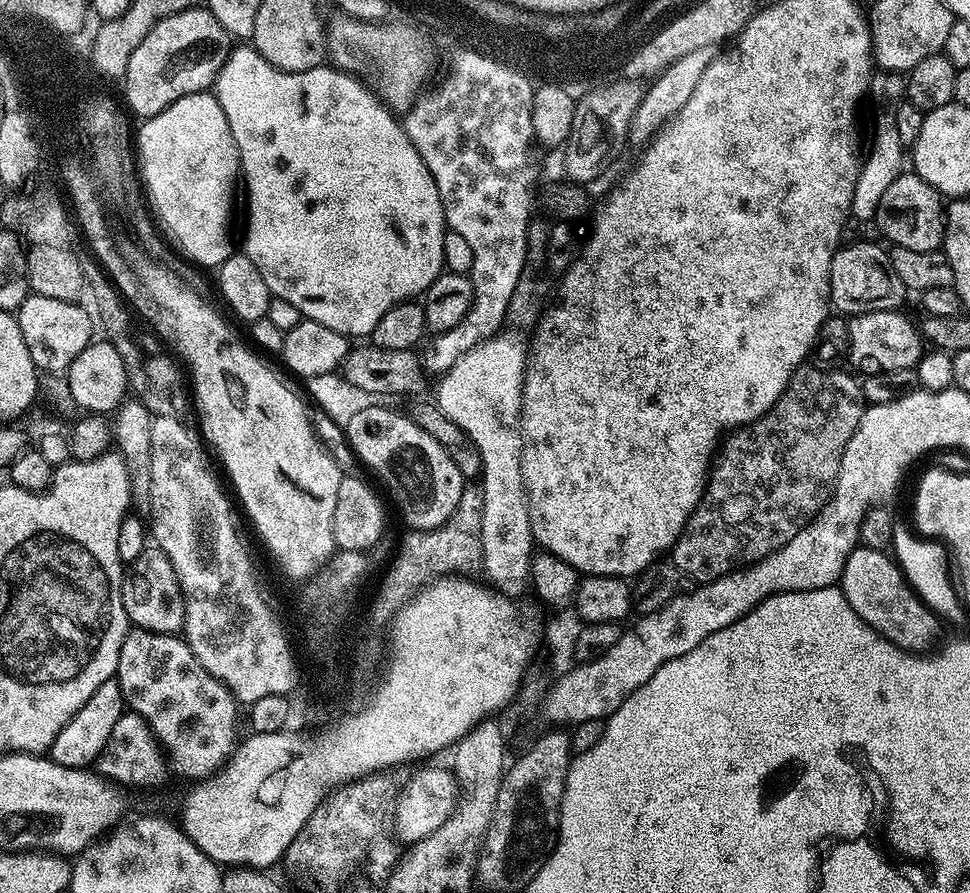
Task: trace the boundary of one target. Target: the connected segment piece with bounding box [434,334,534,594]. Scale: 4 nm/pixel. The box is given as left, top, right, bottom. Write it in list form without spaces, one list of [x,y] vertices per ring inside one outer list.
[[[497,334],[490,340],[483,340],[474,350],[462,354],[448,372],[439,377],[440,385],[436,388],[435,404],[442,414],[454,422],[478,446],[480,455],[480,471],[484,490],[484,505],[482,506],[482,561],[483,571],[488,571],[487,579],[497,589],[507,590],[516,594],[520,583],[530,576],[531,561],[534,555],[534,541],[531,514],[528,513],[528,492],[524,489],[524,479],[520,474],[520,450],[522,437],[518,431],[520,416],[520,390],[524,385],[524,366],[526,363],[525,345],[520,345],[512,336]]]

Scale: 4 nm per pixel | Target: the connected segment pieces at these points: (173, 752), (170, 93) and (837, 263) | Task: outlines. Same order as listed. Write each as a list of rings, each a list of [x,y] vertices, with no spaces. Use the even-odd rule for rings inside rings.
[[[129,627],[118,654],[114,677],[124,695],[124,703],[150,726],[160,741],[173,773],[181,772],[191,778],[203,778],[223,767],[238,744],[236,736],[236,708],[238,701],[218,678],[214,678],[194,658],[188,641],[179,635],[158,634],[145,628]]]
[[[207,7],[187,8],[162,18],[150,34],[138,42],[138,50],[130,54],[130,62],[122,77],[123,103],[127,111],[139,118],[157,116],[186,94],[209,91],[233,47],[232,37],[222,30],[218,18],[214,18]]]
[[[876,242],[859,243],[845,243],[837,248],[830,262],[831,307],[848,318],[871,312],[897,311],[904,300],[906,289],[902,278],[894,274],[894,266],[890,266],[888,252],[880,249],[881,245]]]

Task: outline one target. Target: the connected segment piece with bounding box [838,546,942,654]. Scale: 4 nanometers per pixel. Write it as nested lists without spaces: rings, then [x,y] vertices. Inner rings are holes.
[[[857,546],[850,558],[846,558],[838,587],[858,618],[862,618],[880,636],[913,654],[924,654],[931,649],[928,647],[935,642],[936,631],[942,627],[941,621],[913,591],[899,564],[887,551]]]

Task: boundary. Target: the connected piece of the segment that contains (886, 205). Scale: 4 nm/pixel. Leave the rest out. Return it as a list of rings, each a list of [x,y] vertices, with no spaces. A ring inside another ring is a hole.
[[[905,170],[901,172],[898,178],[894,178],[894,182],[890,182],[890,187],[886,189],[886,194],[882,194],[882,202],[878,202],[878,210],[876,211],[876,225],[880,227],[881,237],[886,241],[889,240],[889,245],[892,246],[906,246],[906,250],[930,250],[937,251],[944,242],[944,221],[946,219],[946,204],[942,199],[939,190],[934,186],[930,186],[930,182],[926,182],[921,176],[917,176],[915,171]]]

